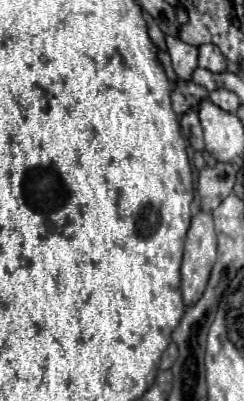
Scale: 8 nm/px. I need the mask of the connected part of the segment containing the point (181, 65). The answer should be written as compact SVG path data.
M166 35L166 47L172 57L172 67L178 79L188 81L192 71L198 67L198 49L172 35Z

